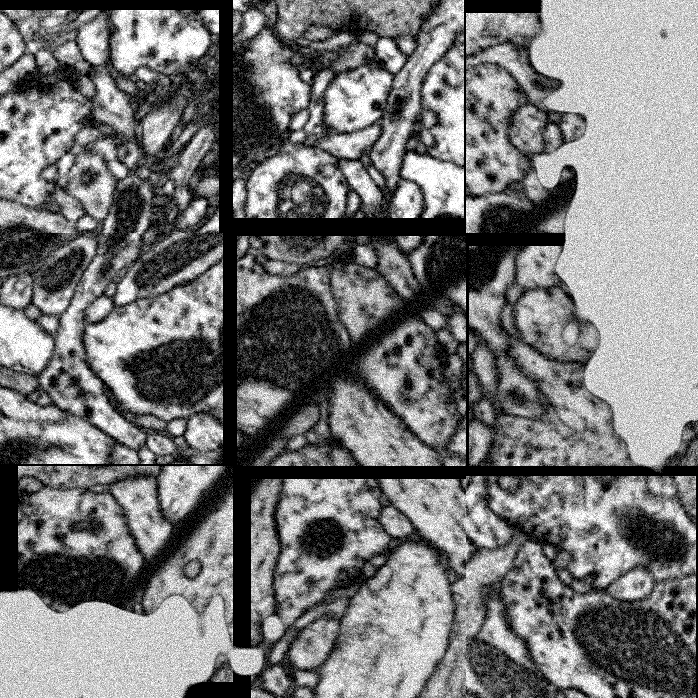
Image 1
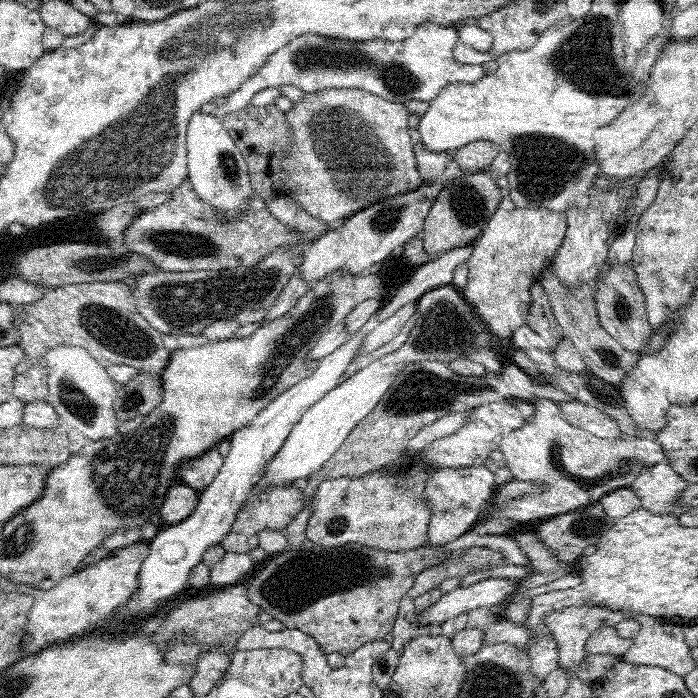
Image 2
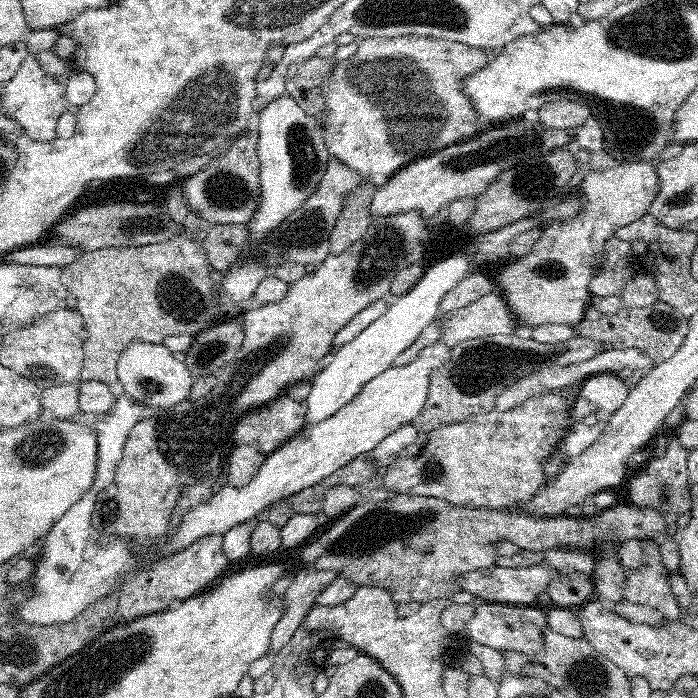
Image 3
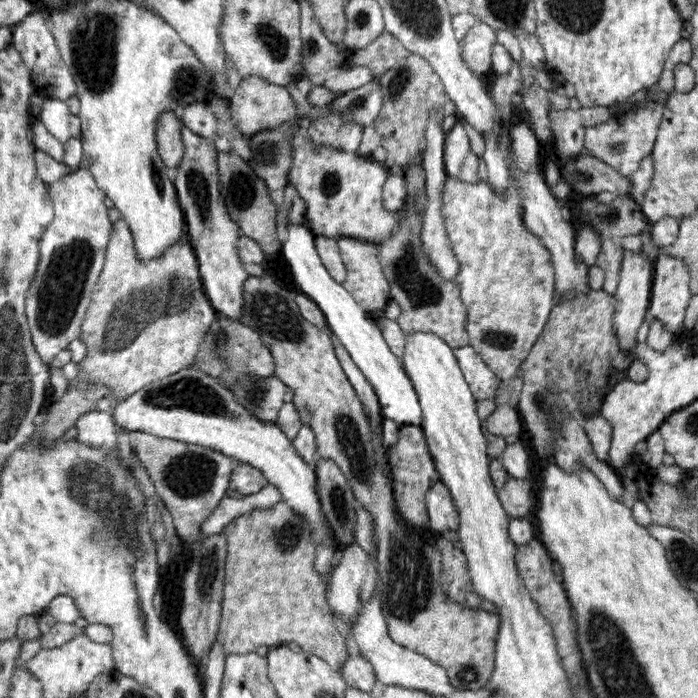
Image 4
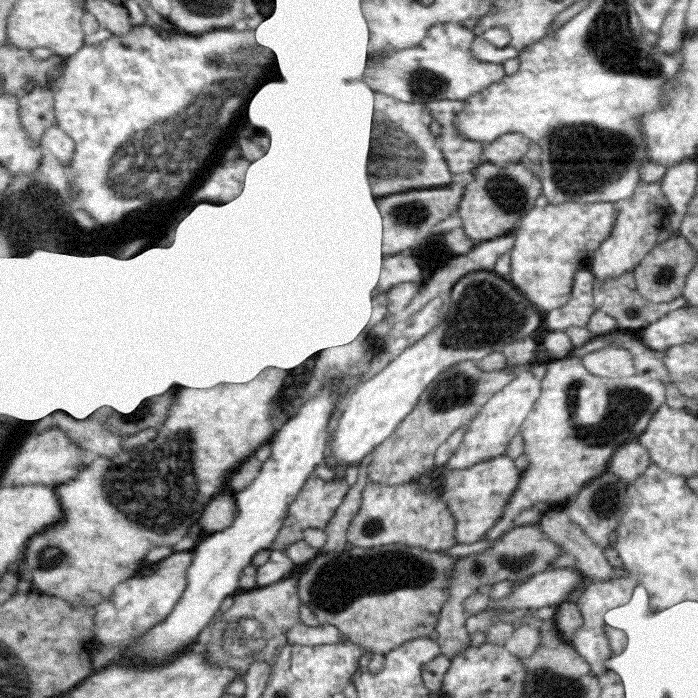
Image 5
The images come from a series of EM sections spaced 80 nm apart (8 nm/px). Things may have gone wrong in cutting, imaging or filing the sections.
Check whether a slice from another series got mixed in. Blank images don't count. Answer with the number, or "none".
1

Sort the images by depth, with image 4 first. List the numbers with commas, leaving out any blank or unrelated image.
4, 3, 2, 5

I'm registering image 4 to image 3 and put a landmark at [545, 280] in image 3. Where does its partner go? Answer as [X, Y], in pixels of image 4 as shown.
[336, 190]

